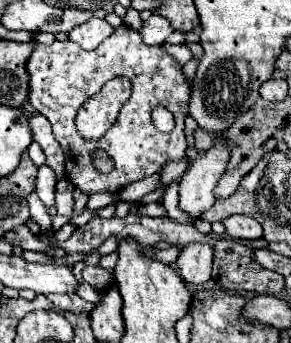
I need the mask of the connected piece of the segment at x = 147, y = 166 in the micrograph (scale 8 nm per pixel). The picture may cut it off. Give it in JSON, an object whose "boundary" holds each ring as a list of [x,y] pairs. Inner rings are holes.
{"boundary":[[[122,24],[114,34],[104,40],[96,50],[88,52],[74,42],[54,42],[52,46],[36,44],[30,60],[30,104],[44,114],[50,124],[56,140],[60,142],[66,156],[66,178],[82,192],[120,192],[126,184],[142,180],[162,170],[168,160],[178,160],[186,156],[186,136],[184,136],[184,118],[188,114],[190,86],[182,74],[182,66],[164,50],[164,46],[148,46],[142,36]],[[128,76],[132,80],[132,94],[128,102],[118,112],[116,124],[106,132],[98,142],[84,140],[74,126],[78,108],[102,90],[102,86],[116,78]],[[164,106],[174,114],[176,128],[168,134],[162,134],[152,124],[152,110]],[[94,150],[106,152],[114,160],[112,172],[100,172],[92,164]]]}

